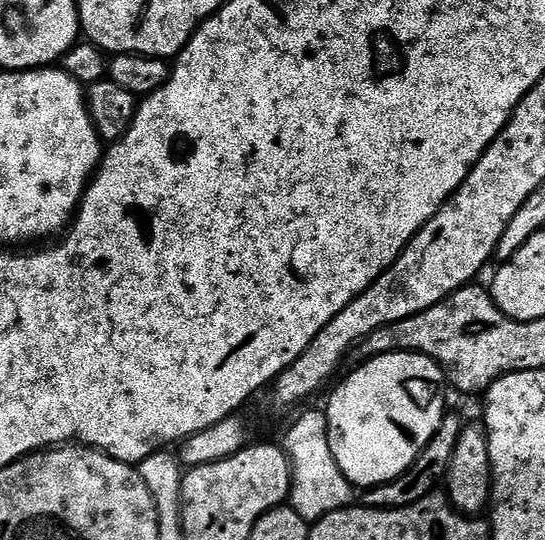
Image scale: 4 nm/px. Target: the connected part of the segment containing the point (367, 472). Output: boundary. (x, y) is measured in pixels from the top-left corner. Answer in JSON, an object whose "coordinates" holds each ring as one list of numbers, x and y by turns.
{"coordinates":[[398,351,378,355,358,365,360,367,332,393,325,410,329,421,329,449,333,449,337,465,341,465,341,473,345,473,356,488,370,489,401,477,401,473,408,471,417,461,448,410,448,388,443,368,428,355]]}

